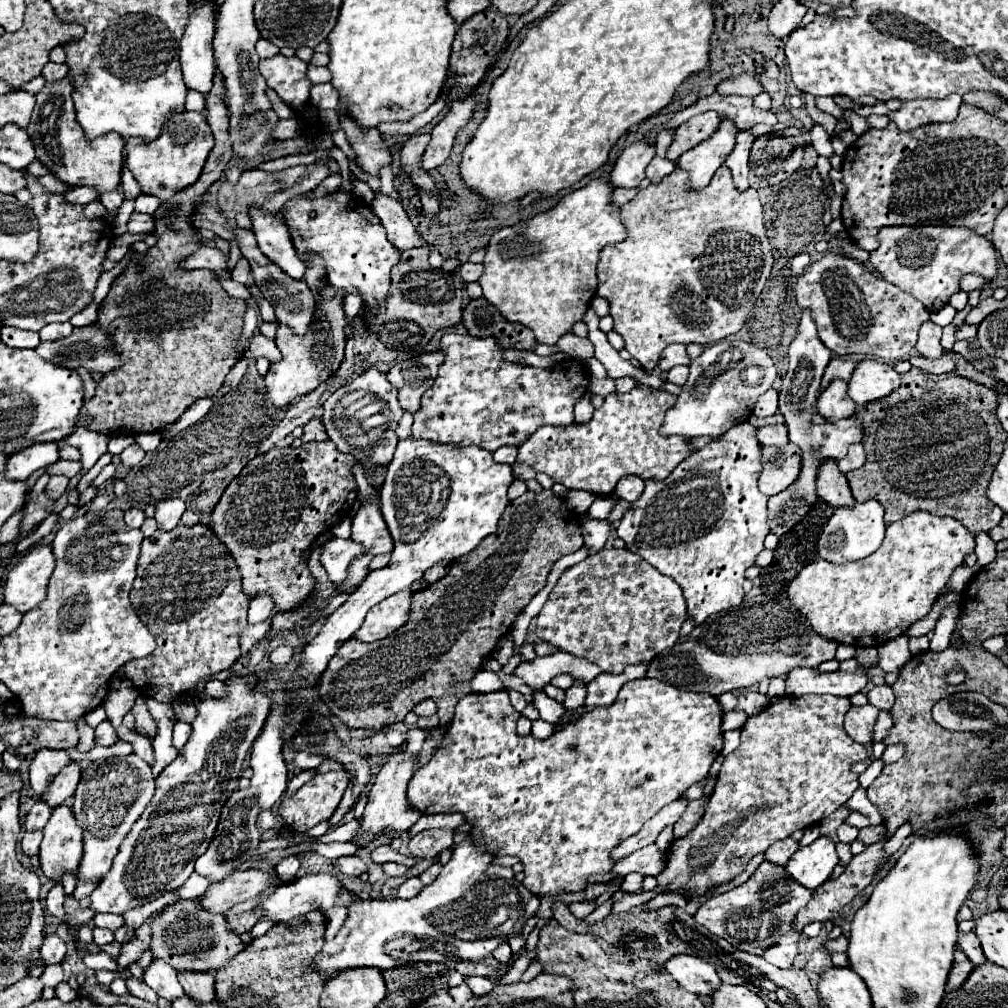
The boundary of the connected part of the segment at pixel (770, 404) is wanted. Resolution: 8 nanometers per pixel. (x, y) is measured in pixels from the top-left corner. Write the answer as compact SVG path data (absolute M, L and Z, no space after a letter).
M768 389L766 393L762 393L752 409L754 417L768 417L778 413L778 391L776 389Z

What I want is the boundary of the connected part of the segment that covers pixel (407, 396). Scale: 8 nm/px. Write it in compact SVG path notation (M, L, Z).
M440 351L424 353L414 359L396 363L388 373L388 381L398 389L398 401L402 409L414 413L416 407L420 407L420 395L432 385L432 379L436 377L438 365L444 361L444 355Z

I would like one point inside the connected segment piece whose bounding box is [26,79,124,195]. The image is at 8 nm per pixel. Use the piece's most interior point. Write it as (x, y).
(59, 143)

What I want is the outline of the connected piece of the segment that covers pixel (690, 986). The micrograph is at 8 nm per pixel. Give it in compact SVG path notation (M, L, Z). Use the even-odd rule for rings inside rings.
M676 955L664 963L664 969L686 989L696 995L712 995L716 987L720 987L720 977L716 975L716 969L710 963L704 963L700 957L690 957L690 955Z

